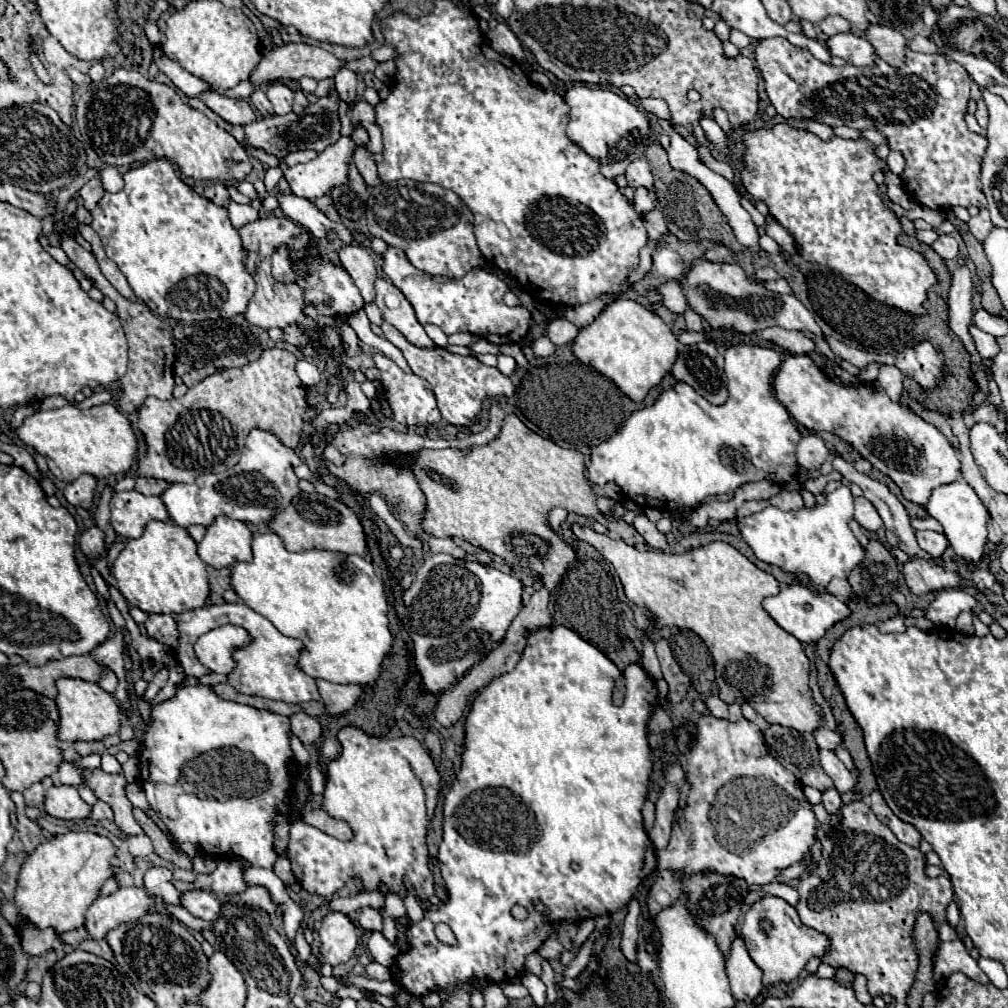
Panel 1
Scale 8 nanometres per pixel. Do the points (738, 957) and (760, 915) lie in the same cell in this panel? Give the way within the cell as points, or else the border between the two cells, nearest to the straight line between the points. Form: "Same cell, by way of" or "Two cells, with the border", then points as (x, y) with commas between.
Two cells, with the border (738, 930), (743, 936), (749, 957), (762, 971), (762, 982), (765, 987)

